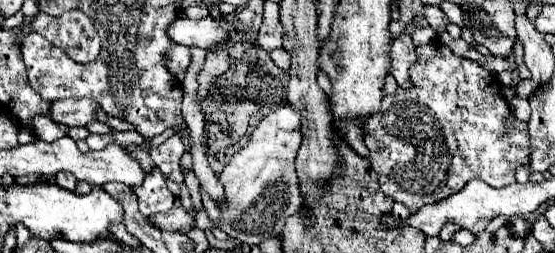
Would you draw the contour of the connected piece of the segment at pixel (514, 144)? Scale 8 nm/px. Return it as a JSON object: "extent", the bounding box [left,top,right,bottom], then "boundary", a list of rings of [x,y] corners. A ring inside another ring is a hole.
{"extent":[363,41,531,211],"boundary":[[[439,41],[417,47],[417,61],[409,73],[411,87],[399,87],[393,95],[385,95],[381,109],[363,119],[363,141],[369,149],[369,163],[379,177],[381,191],[403,203],[409,211],[419,211],[423,205],[457,193],[471,179],[481,179],[497,189],[511,185],[515,181],[515,167],[529,163],[531,147],[525,123],[515,123],[517,127],[509,135],[501,133],[503,121],[511,117],[511,109],[501,97],[497,77],[479,63],[453,55],[451,49]]]}

